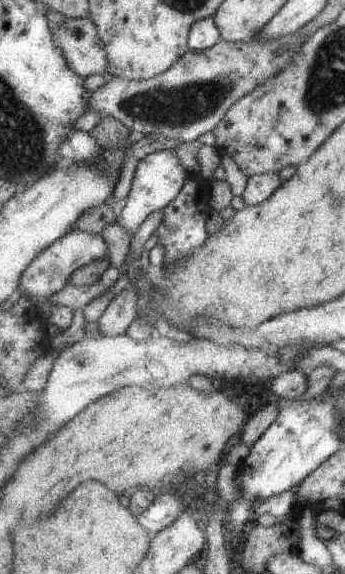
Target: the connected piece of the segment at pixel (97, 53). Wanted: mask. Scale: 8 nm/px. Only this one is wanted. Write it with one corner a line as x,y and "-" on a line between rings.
90,16
86,18
66,18
65,23
56,28
56,40
64,49
70,66
84,78
92,74
106,74
109,71
109,54
104,39
100,36
96,21

